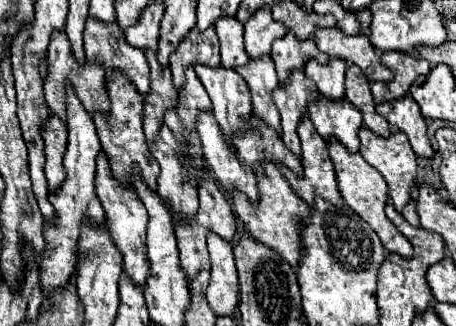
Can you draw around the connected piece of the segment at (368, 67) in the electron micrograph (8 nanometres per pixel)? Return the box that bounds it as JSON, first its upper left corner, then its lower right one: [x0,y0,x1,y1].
[315,28,393,82]

